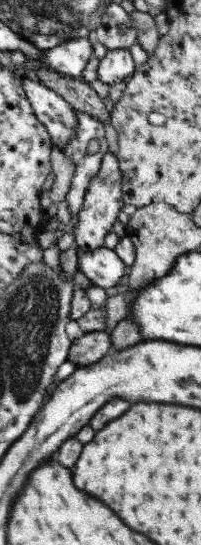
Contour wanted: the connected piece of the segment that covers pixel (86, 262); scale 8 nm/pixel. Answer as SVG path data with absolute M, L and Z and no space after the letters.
M105 246L96 247L94 251L76 249L78 271L81 271L93 286L110 289L124 275L124 262Z

